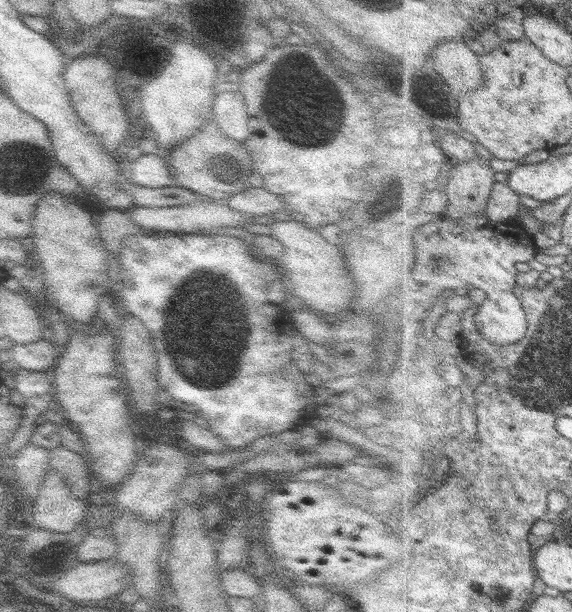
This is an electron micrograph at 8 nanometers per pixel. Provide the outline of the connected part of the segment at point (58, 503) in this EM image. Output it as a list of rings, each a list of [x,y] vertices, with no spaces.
[[[48,469],[33,504],[33,523],[30,528],[70,533],[87,518],[87,506],[70,489],[63,475]]]

